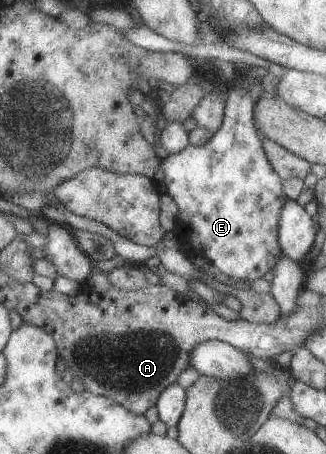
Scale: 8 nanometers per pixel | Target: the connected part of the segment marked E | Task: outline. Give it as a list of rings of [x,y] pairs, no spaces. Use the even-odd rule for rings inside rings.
[[[236,72],[226,91],[223,123],[212,133],[210,140],[200,146],[188,144],[180,152],[162,160],[163,183],[178,207],[177,232],[172,233],[175,239],[187,243],[193,253],[203,255],[222,274],[236,280],[261,278],[266,271],[273,269],[282,254],[278,242],[278,219],[287,197],[281,188],[282,179],[271,167],[252,120],[254,103],[264,93],[260,79],[246,72]]]

